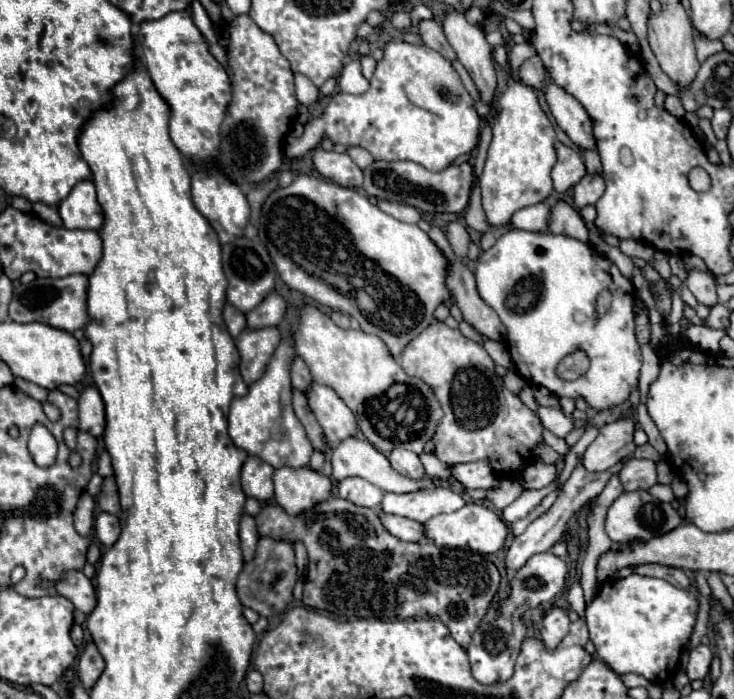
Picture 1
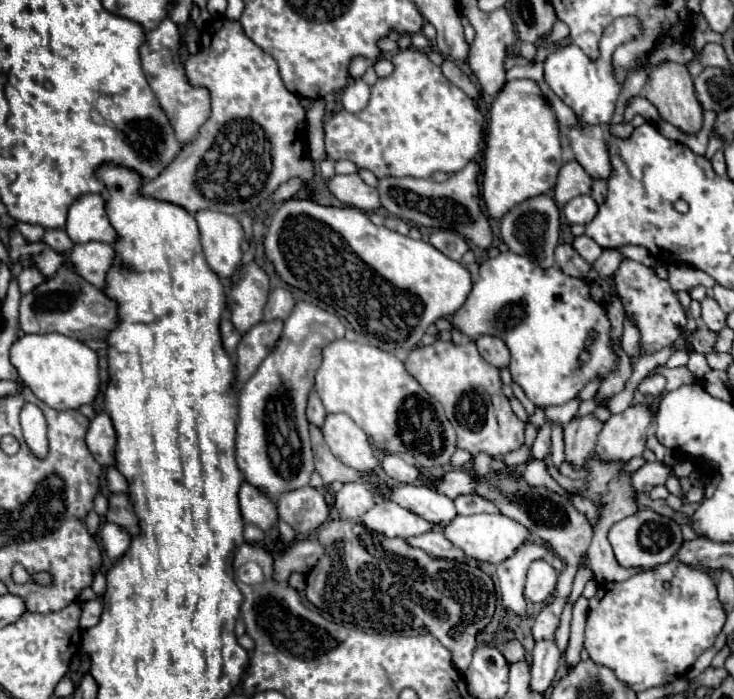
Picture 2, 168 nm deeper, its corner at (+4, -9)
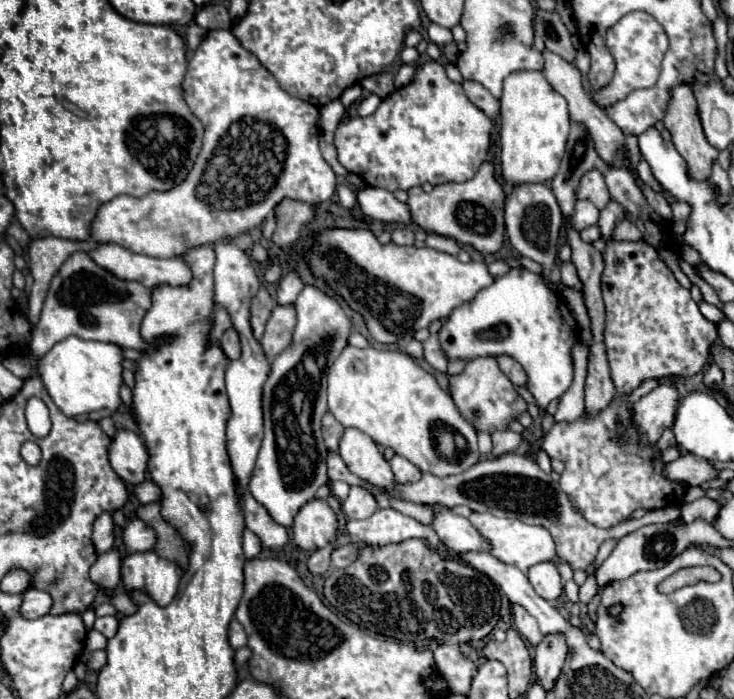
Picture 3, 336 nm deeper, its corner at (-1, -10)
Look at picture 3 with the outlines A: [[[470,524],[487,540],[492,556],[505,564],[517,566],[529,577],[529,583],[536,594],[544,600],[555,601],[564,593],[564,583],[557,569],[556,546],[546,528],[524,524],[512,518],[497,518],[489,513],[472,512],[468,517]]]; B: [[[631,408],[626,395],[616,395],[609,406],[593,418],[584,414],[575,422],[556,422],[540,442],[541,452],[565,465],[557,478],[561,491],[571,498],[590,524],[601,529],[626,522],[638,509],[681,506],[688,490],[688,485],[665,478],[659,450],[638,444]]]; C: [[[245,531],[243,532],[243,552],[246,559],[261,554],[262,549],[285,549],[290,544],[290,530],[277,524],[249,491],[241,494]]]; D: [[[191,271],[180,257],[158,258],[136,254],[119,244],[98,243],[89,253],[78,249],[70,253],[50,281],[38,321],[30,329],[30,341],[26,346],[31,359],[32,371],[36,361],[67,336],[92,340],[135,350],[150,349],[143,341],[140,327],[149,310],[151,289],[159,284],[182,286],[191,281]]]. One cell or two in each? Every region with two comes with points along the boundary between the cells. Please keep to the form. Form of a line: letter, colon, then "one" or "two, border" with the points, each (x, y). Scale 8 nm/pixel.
A: two, border (554, 561), (540, 561), (525, 572)
B: one
C: two, border (245, 527), (258, 537), (262, 548)
D: two, border (88, 253), (97, 264), (121, 280), (139, 281), (150, 289)

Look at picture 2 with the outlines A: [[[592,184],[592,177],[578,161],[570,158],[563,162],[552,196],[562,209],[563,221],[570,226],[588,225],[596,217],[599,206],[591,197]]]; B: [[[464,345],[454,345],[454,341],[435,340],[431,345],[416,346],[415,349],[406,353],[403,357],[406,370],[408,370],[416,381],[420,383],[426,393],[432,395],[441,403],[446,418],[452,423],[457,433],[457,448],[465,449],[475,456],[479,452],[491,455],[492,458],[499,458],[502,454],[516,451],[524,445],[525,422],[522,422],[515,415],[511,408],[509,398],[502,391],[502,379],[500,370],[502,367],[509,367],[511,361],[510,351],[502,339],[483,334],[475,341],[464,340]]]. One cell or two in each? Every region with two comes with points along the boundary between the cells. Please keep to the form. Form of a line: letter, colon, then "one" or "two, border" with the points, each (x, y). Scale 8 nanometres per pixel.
A: two, border (590, 195), (579, 194), (561, 208)
B: two, border (475, 342), (474, 344), (479, 354), (499, 370)

